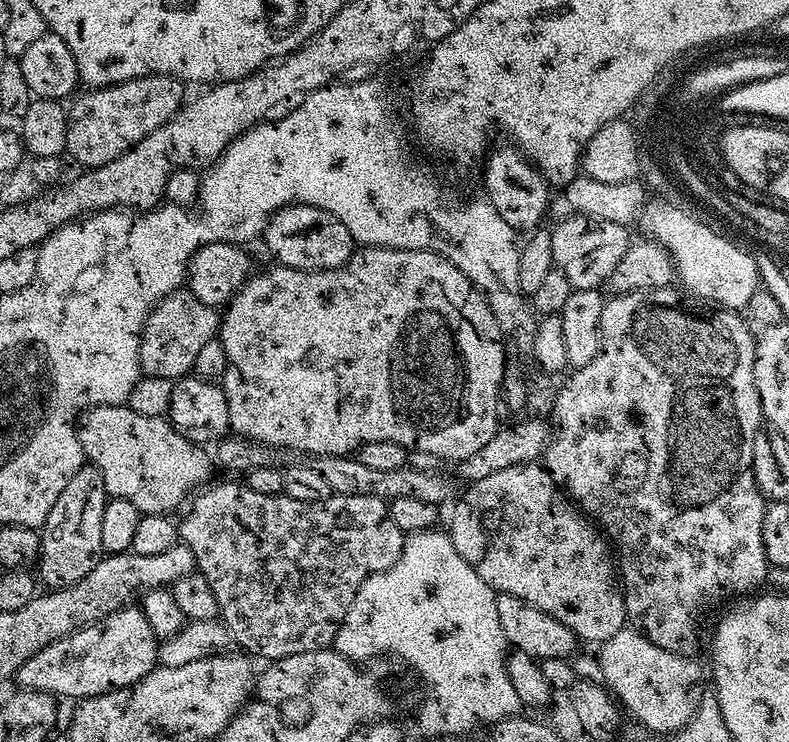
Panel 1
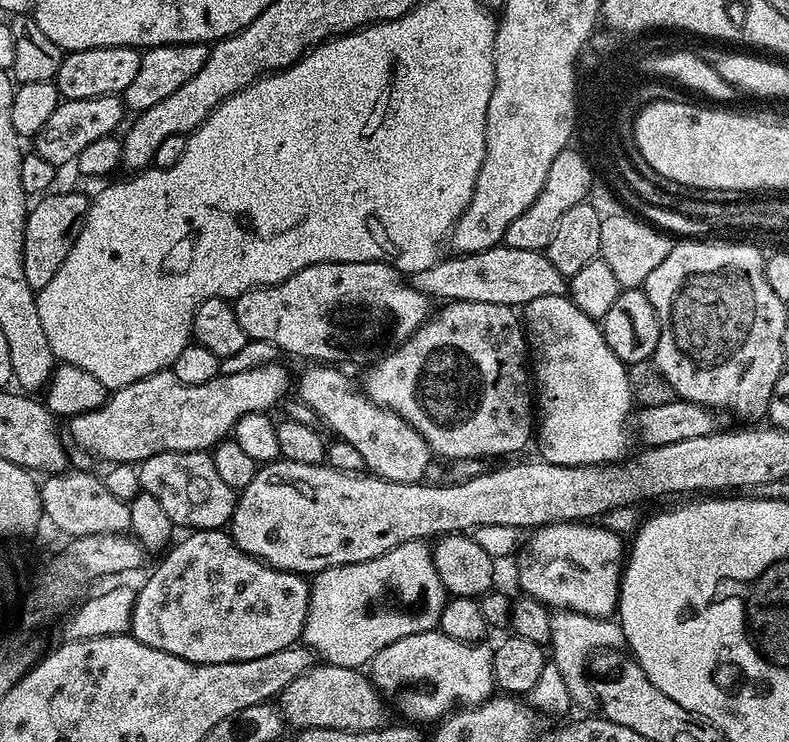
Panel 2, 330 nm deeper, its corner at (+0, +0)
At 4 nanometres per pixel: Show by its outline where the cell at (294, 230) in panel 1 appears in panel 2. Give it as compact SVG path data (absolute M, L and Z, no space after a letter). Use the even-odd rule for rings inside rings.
M501 242L490 250L452 254L449 257L449 260L437 259L426 270L411 273L410 283L414 290L430 298L436 299L437 296L440 302L494 302L511 309L534 302L534 298L568 294L568 280L555 269L554 262L550 262L543 251L518 250Z

